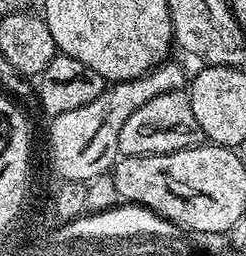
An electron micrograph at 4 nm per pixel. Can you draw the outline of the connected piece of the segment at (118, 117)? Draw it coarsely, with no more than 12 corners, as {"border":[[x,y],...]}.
{"border":[[167,60],[50,118],[50,162],[87,184],[120,157],[124,120],[188,73]]}

